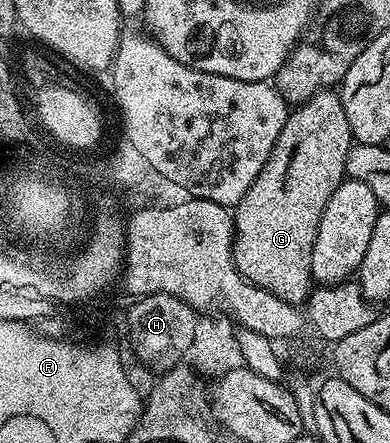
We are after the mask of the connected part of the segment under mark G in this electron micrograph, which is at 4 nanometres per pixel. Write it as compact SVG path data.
M335 90L319 91L314 97L310 97L304 103L293 106L289 110L286 125L282 125L282 133L278 133L278 141L274 141L274 149L270 153L266 165L262 165L262 173L258 173L258 177L254 177L254 185L250 185L250 189L246 189L242 201L234 208L232 256L238 273L247 283L258 285L262 289L266 289L266 293L272 293L274 297L293 305L303 304L312 294L314 290L312 258L314 257L314 241L318 237L318 225L322 221L322 209L326 209L326 201L330 201L330 197L334 197L334 189L338 189L338 185L343 183L346 178L346 157L353 145L350 121L346 121L346 109L342 109L342 101Z

